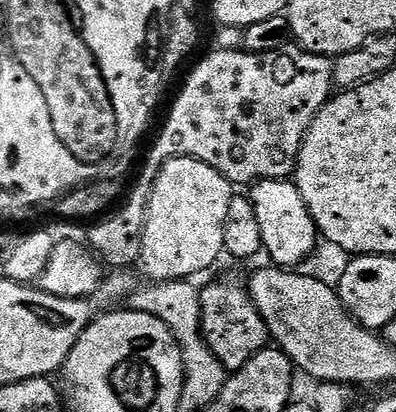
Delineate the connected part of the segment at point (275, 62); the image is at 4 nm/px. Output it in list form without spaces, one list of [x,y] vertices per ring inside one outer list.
[[[289,45],[277,51],[271,51],[270,53],[254,53],[253,51],[241,49],[238,51],[213,50],[211,54],[212,55],[206,56],[205,59],[193,69],[192,76],[185,81],[184,88],[180,91],[180,96],[173,101],[172,112],[169,113],[168,120],[165,121],[164,128],[161,129],[160,136],[157,137],[156,144],[153,145],[152,152],[148,155],[148,164],[145,165],[144,172],[141,173],[140,180],[137,181],[136,188],[132,191],[132,196],[130,196],[131,191],[127,196],[127,199],[129,198],[128,204],[126,204],[126,199],[123,206],[115,213],[109,214],[107,217],[101,218],[99,221],[93,222],[91,226],[89,226],[93,227],[88,231],[86,242],[109,268],[128,269],[131,268],[128,267],[131,263],[132,266],[139,264],[140,247],[144,244],[144,221],[148,210],[148,199],[152,196],[152,186],[158,177],[161,167],[163,167],[169,159],[197,159],[203,163],[209,163],[215,171],[222,173],[222,177],[226,177],[229,183],[233,185],[239,185],[239,183],[251,185],[260,182],[261,179],[288,179],[289,176],[295,172],[296,159],[300,155],[300,146],[304,143],[304,138],[310,129],[310,125],[314,121],[314,117],[328,104],[328,100],[331,99],[334,94],[334,84],[332,82],[332,78],[334,77],[333,60],[326,55],[315,55],[309,51],[305,51],[304,48],[299,45]]]

